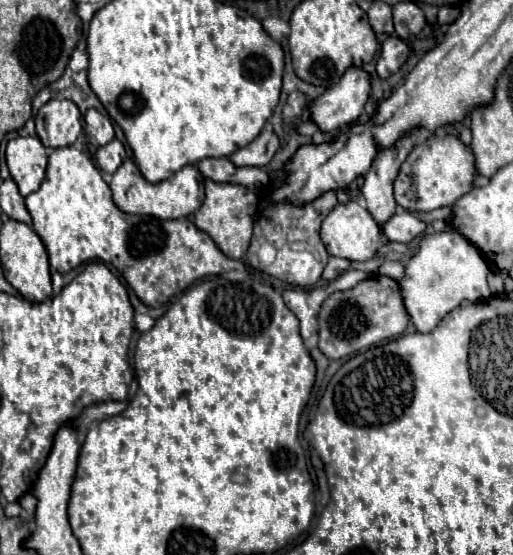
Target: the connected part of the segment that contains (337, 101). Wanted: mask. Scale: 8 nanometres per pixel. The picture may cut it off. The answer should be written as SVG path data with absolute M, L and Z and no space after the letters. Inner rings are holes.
M350 67L334 87L312 101L312 121L326 133L344 129L364 113L370 91L370 75L364 69Z

